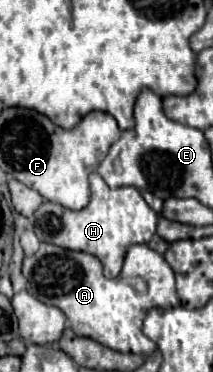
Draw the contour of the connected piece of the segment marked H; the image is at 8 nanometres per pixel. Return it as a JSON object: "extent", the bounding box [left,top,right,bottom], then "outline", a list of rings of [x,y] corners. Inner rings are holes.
{"extent":[34,173,158,277],"outline":[[[98,173],[90,175],[90,191],[90,203],[80,211],[70,211],[58,203],[44,201],[34,213],[34,229],[40,241],[54,243],[70,251],[90,253],[100,259],[106,277],[118,277],[126,249],[136,243],[148,243],[156,233],[158,213],[142,199],[136,187],[110,189]]]}

